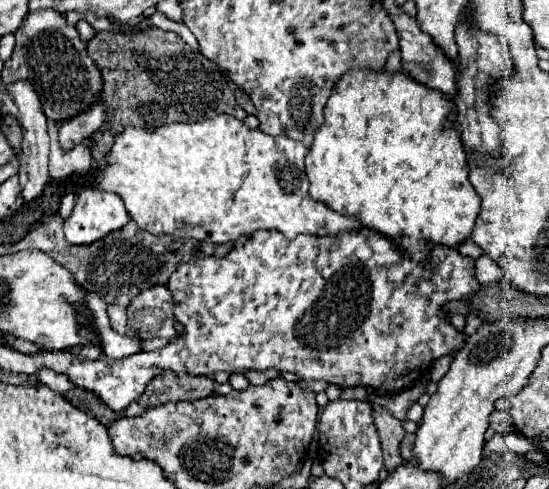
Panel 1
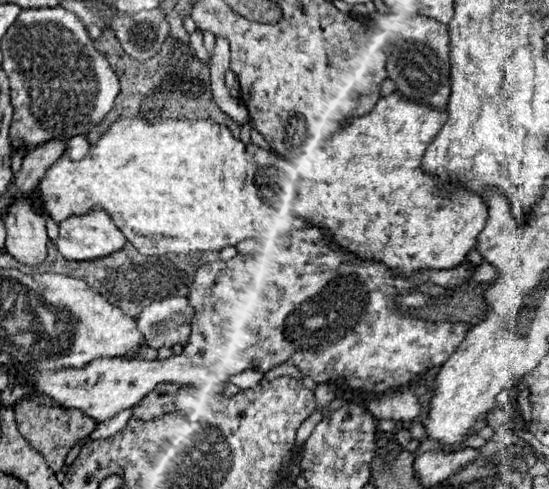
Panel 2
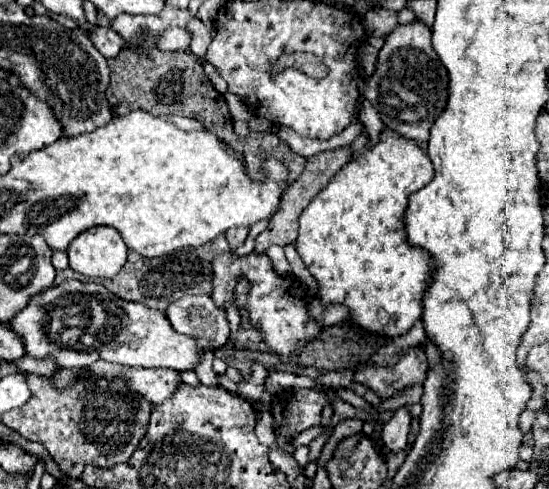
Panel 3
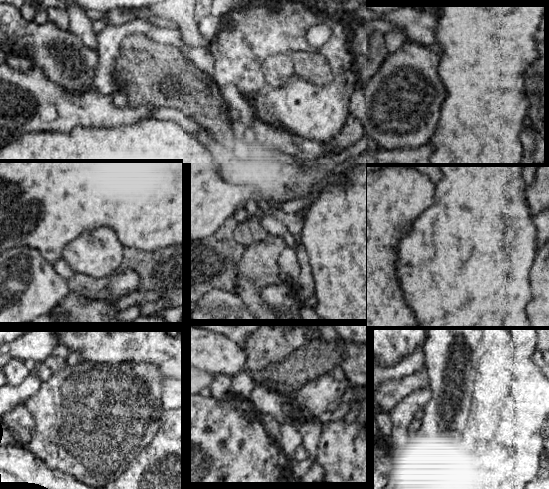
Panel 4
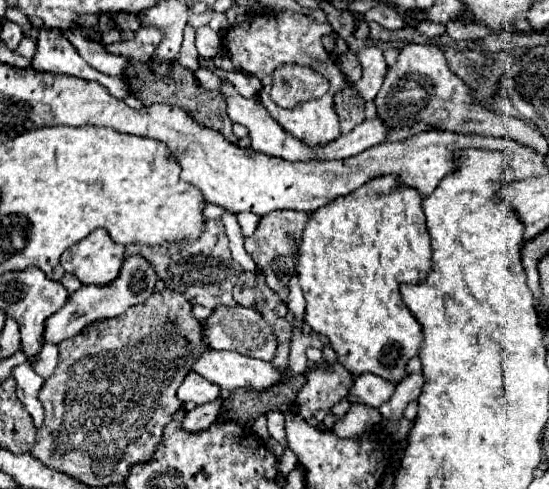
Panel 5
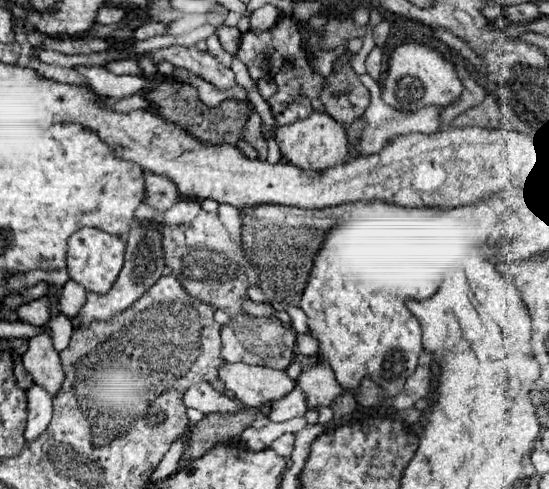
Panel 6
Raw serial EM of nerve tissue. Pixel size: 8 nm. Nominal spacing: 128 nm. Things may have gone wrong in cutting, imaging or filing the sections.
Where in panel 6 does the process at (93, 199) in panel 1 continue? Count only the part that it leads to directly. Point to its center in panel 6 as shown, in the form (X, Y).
(95, 258)

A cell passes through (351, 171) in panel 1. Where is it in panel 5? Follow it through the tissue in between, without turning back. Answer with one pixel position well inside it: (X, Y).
(356, 252)

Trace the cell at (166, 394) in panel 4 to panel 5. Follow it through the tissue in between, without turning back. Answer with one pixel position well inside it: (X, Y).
(195, 389)

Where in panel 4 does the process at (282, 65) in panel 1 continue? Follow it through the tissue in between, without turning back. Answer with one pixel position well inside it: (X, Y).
(250, 35)

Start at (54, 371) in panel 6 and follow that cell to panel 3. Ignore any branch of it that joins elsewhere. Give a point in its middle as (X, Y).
(22, 266)

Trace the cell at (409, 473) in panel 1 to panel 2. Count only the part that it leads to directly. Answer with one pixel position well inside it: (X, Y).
(433, 468)

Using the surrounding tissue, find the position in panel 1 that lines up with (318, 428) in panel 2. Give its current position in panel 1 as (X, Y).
(329, 426)

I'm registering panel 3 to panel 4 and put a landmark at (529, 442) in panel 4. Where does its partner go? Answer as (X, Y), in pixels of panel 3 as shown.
(522, 439)

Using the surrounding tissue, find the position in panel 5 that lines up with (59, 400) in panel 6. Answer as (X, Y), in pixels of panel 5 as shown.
(57, 400)

